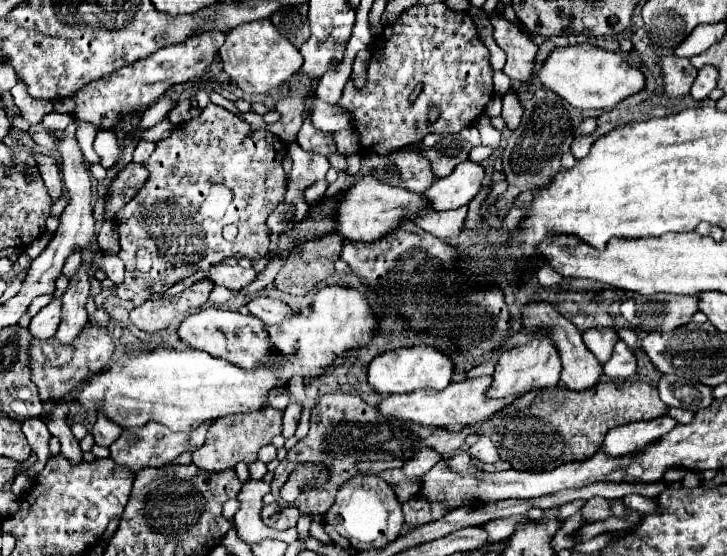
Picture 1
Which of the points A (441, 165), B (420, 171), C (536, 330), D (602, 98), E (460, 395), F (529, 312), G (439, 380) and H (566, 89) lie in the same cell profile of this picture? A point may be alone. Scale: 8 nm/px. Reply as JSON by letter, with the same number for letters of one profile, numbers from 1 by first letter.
{"A":1,"B":2,"C":3,"D":4,"E":5,"F":3,"G":6,"H":4}

